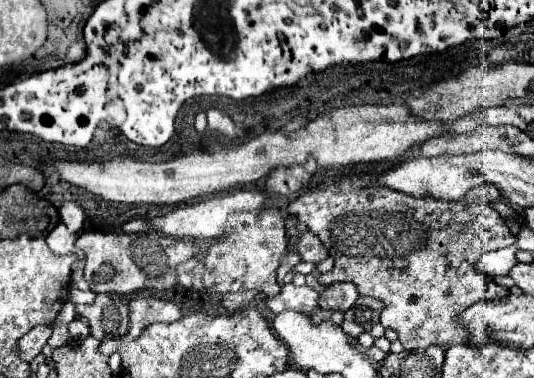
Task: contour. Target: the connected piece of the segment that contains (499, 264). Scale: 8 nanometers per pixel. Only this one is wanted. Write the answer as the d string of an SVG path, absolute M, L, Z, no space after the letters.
M518 245L498 249L498 251L486 251L484 255L481 255L480 261L476 263L476 271L484 273L486 277L508 275L510 269L516 265L516 257L514 257L516 251L518 251Z

